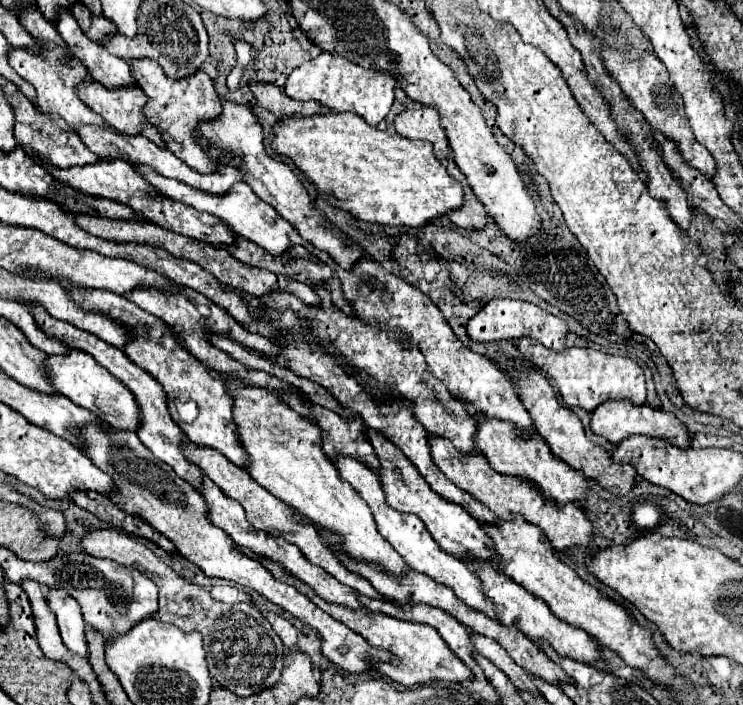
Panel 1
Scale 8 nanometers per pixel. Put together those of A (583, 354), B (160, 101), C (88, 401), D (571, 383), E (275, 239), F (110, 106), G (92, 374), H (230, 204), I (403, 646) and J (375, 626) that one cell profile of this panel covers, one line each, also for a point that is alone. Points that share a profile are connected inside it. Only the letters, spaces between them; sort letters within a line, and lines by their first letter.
A D
B
C G
E H
F
I J

